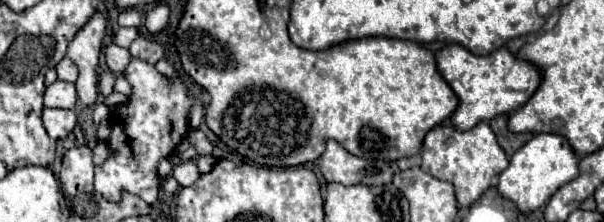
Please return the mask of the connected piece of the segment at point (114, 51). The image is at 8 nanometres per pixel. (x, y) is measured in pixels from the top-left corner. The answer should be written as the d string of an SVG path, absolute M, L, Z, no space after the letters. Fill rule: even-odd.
M109 44L105 48L105 62L113 74L121 74L125 70L125 66L129 64L129 58L131 58L131 54L127 48L121 48L117 44Z

